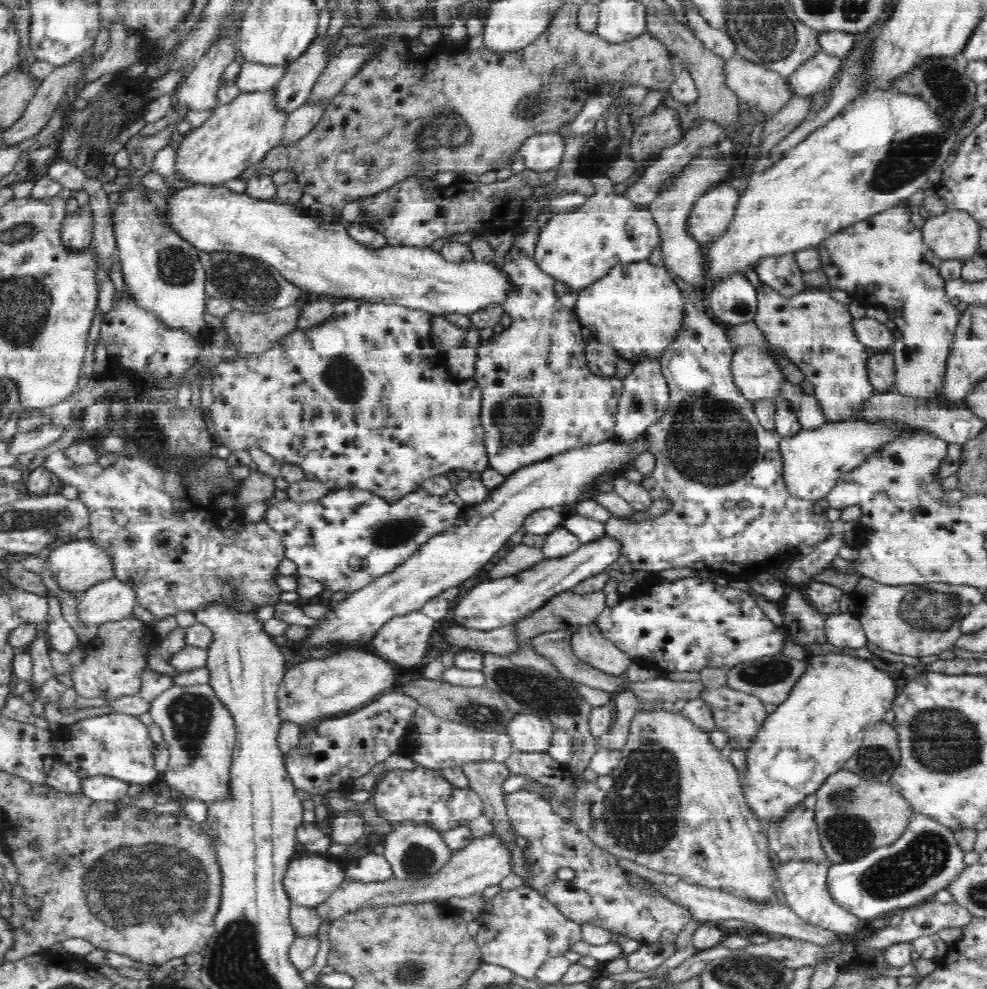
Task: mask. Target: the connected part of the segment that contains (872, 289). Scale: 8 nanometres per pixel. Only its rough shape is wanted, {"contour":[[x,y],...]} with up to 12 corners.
{"contour":[[905,203],[818,248],[831,288],[882,292],[893,392],[946,405],[960,312]]}

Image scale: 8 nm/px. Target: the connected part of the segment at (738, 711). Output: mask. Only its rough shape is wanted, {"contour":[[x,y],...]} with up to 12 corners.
{"contour":[[727,670],[699,673],[719,728],[720,750],[750,748],[768,716],[756,696],[730,690]]}

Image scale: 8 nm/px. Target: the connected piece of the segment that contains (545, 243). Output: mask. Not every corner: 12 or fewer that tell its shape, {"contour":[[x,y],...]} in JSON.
{"contour":[[604,175],[572,212],[548,215],[538,267],[588,286],[661,240],[648,208]]}

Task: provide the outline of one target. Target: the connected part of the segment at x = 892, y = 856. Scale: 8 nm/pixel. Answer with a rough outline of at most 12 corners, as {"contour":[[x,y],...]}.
{"contour":[[912,812],[892,844],[832,865],[866,920],[918,907],[967,868],[955,831]]}

